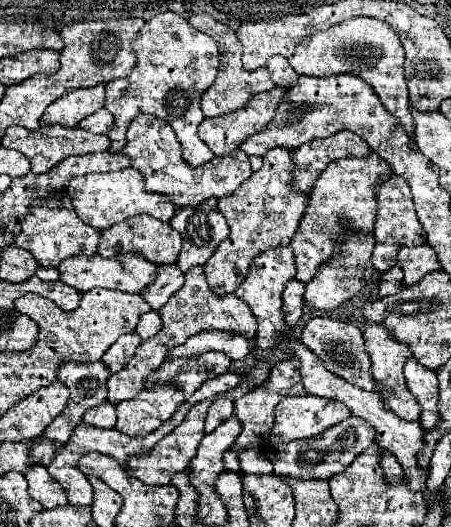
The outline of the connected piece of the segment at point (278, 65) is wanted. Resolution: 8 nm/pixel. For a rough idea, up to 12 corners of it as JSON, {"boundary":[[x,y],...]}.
{"boundary":[[284,56],[268,60],[270,74],[278,86],[296,86],[298,76]]}

